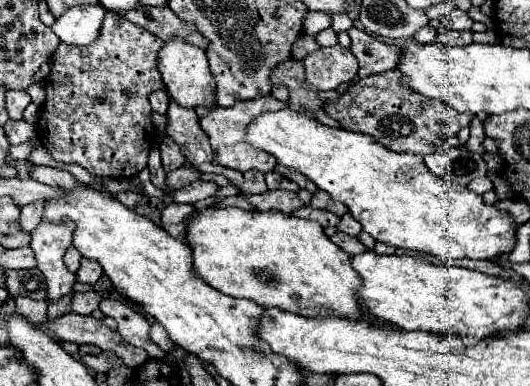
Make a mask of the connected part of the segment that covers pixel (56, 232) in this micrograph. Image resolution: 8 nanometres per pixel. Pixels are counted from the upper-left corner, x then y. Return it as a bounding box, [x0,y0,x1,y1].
[30,223,76,301]

